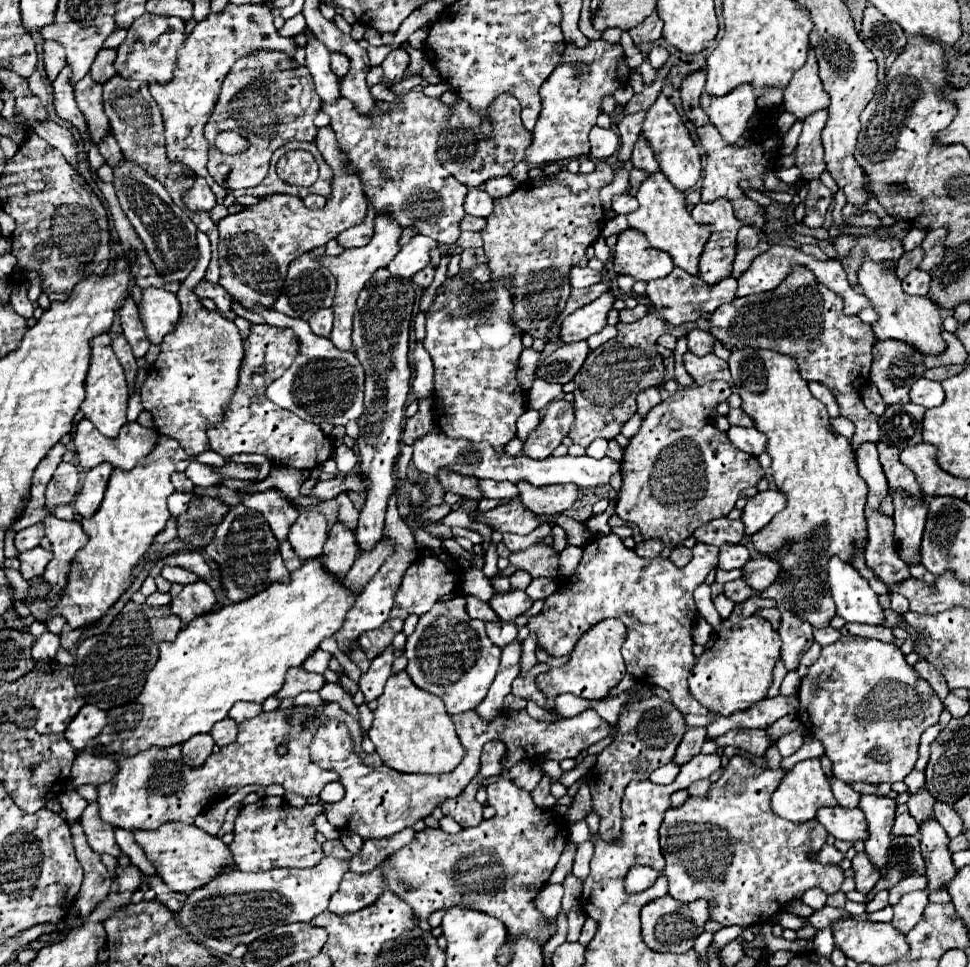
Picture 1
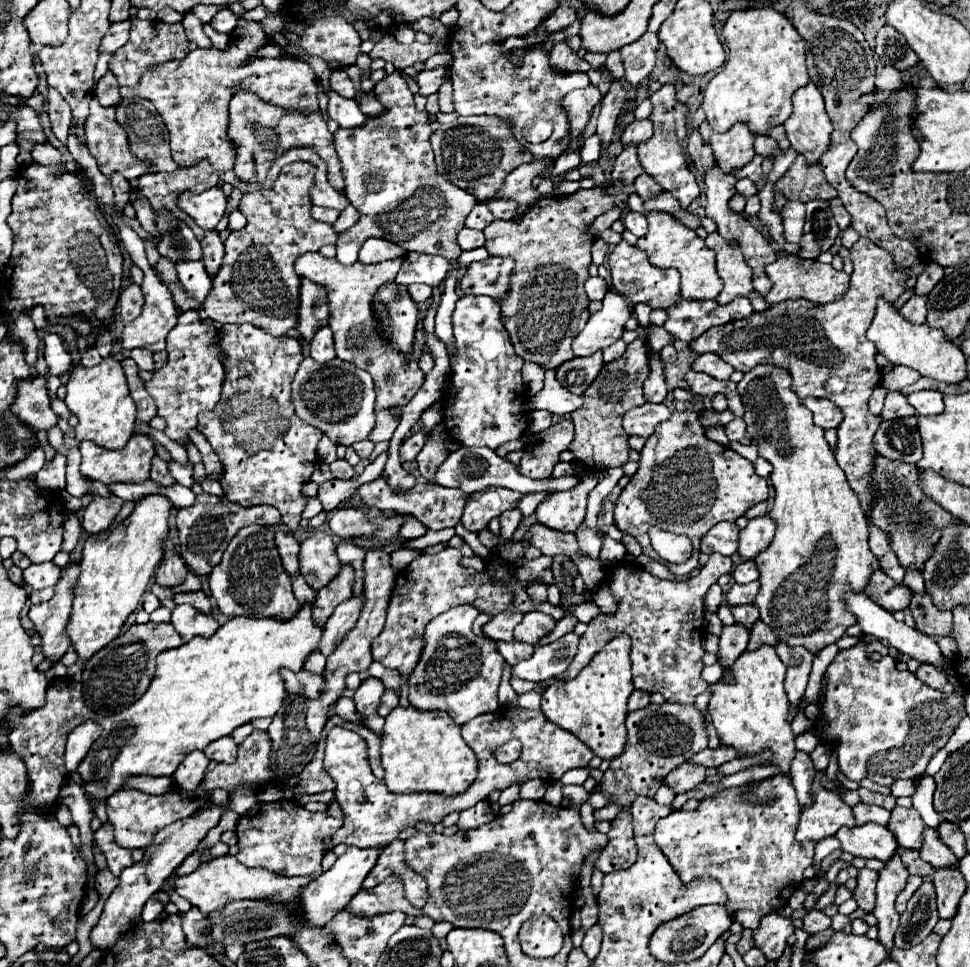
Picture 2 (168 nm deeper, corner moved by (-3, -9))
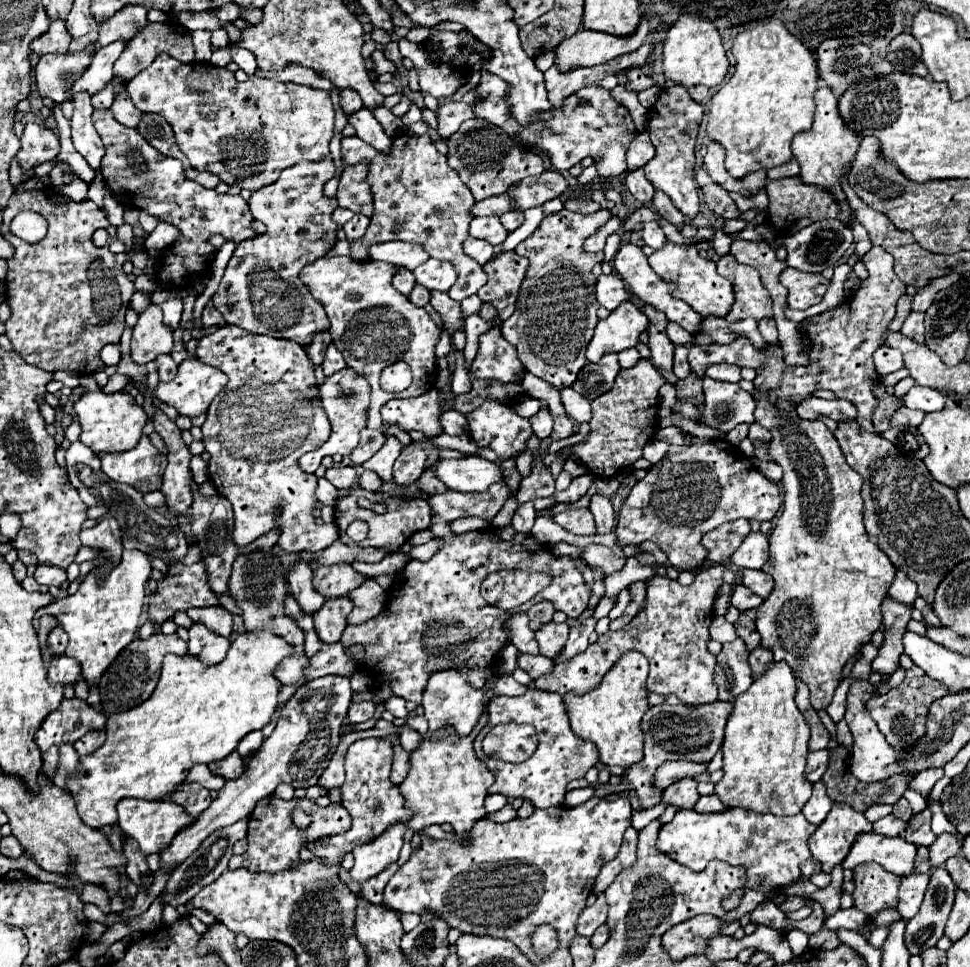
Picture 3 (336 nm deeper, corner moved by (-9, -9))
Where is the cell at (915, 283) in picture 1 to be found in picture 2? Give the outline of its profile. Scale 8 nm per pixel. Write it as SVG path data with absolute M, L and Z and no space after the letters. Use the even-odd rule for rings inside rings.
M913 295L901 309L899 309L899 313L907 319L907 321L911 321L911 323L915 323L915 325L921 325L921 323L925 323L925 315L927 315L927 299L925 297L919 297L919 295Z

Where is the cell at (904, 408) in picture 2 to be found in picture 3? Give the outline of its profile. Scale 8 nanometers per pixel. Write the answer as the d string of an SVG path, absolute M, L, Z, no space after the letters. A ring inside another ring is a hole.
M897 409L891 417L891 425L913 425L917 427L923 421L925 413L923 411L913 411L913 409Z

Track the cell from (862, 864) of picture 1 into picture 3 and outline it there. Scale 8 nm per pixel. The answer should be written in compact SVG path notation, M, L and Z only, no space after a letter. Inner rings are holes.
M863 863L855 869L853 901L857 909L867 913L867 917L881 909L897 907L897 889L899 877L877 863Z

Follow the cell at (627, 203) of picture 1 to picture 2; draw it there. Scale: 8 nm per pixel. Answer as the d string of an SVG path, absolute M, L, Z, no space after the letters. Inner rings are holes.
M629 211L625 217L623 217L623 223L625 227L635 235L635 237L643 237L647 233L647 219L645 215L639 215L635 211Z

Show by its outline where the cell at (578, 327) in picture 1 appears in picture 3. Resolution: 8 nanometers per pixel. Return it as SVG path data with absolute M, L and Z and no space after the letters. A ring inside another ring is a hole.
M623 301L607 319L601 319L595 327L593 339L587 345L587 359L597 363L605 353L619 353L635 347L639 333L647 329L647 317L631 301Z

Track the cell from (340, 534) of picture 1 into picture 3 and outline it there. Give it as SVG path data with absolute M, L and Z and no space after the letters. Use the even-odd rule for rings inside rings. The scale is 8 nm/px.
M349 597L329 599L315 615L315 631L321 641L335 643L341 639L341 633L347 627L347 615L353 609L353 601Z

